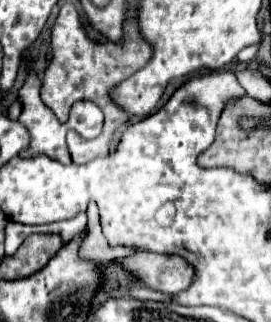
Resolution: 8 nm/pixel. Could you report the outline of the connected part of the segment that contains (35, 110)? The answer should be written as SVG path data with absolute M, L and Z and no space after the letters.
M22 87L18 91L18 101L22 103L22 123L28 127L32 141L38 141L38 145L30 145L26 151L22 151L22 157L44 153L64 165L72 163L70 153L66 147L66 131L68 125L58 123L56 115L42 103L38 95L38 87Z

